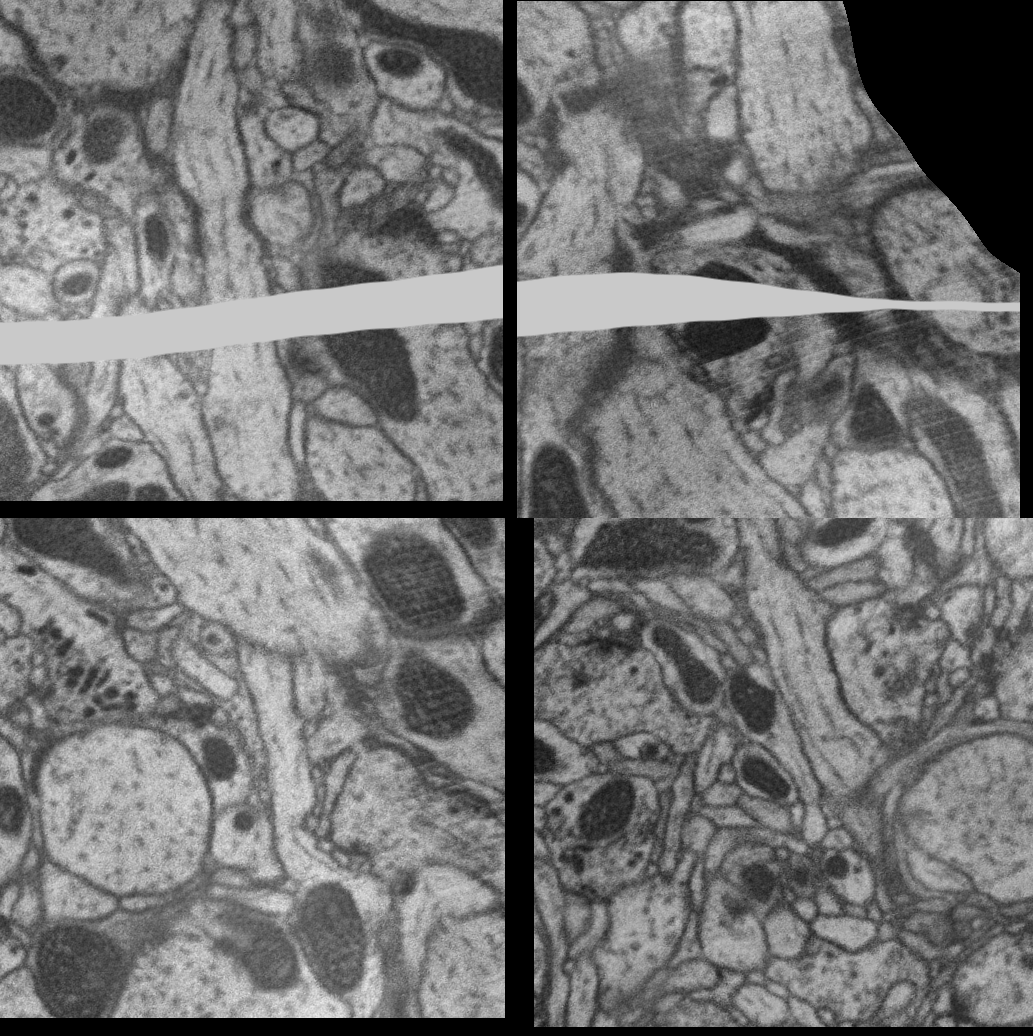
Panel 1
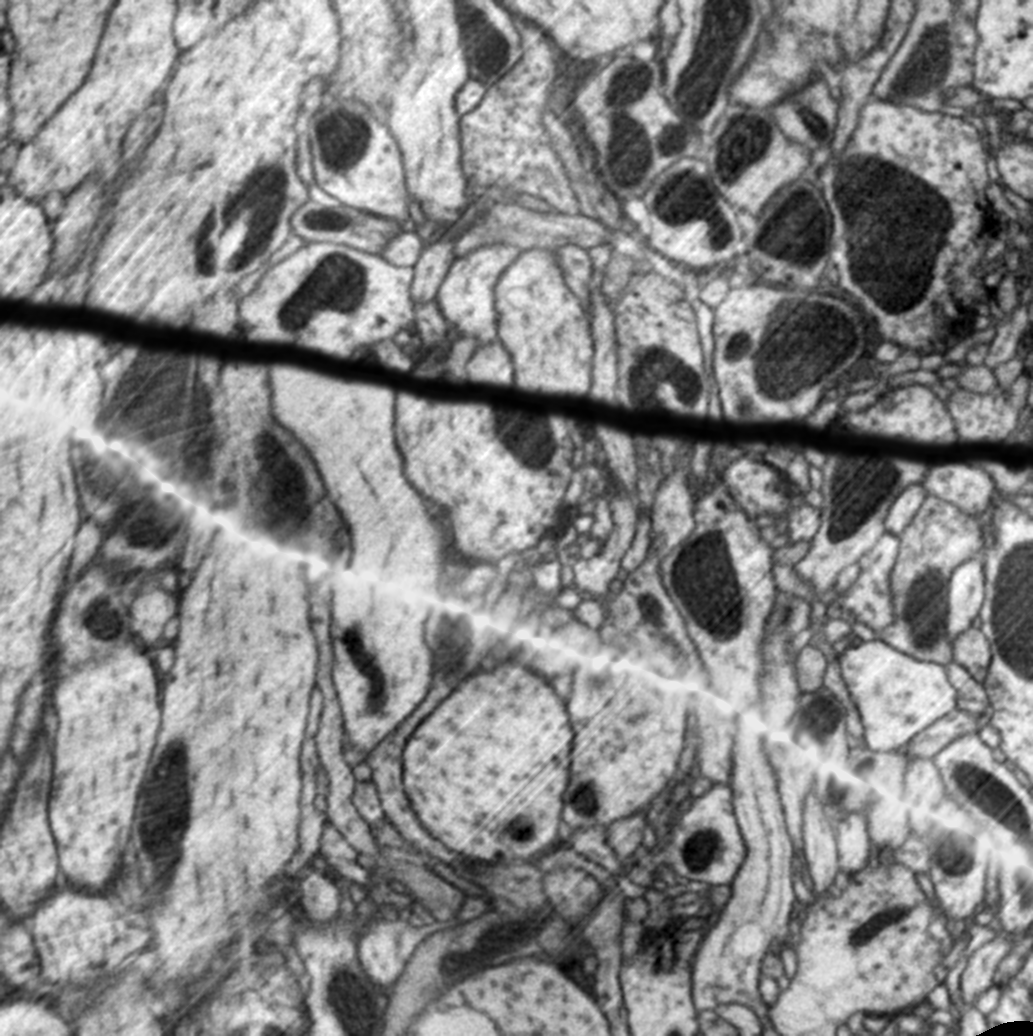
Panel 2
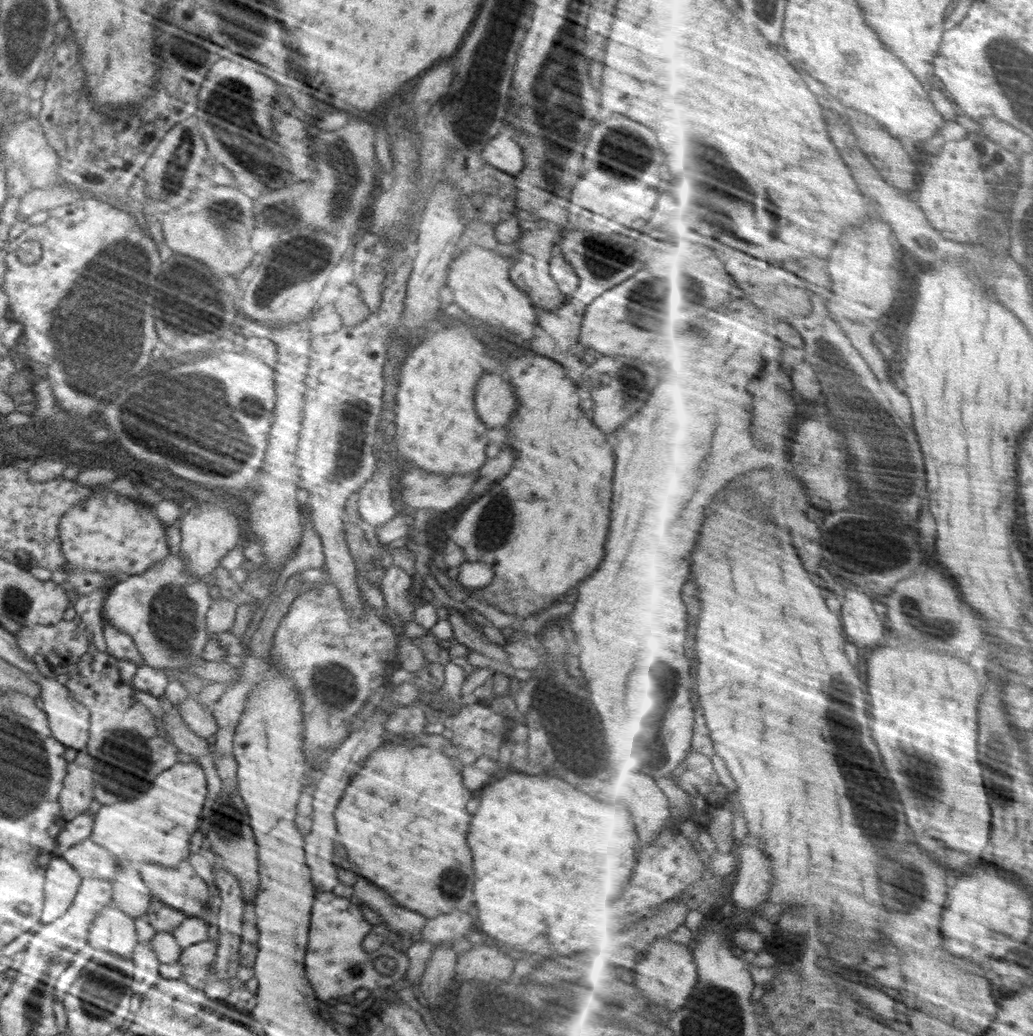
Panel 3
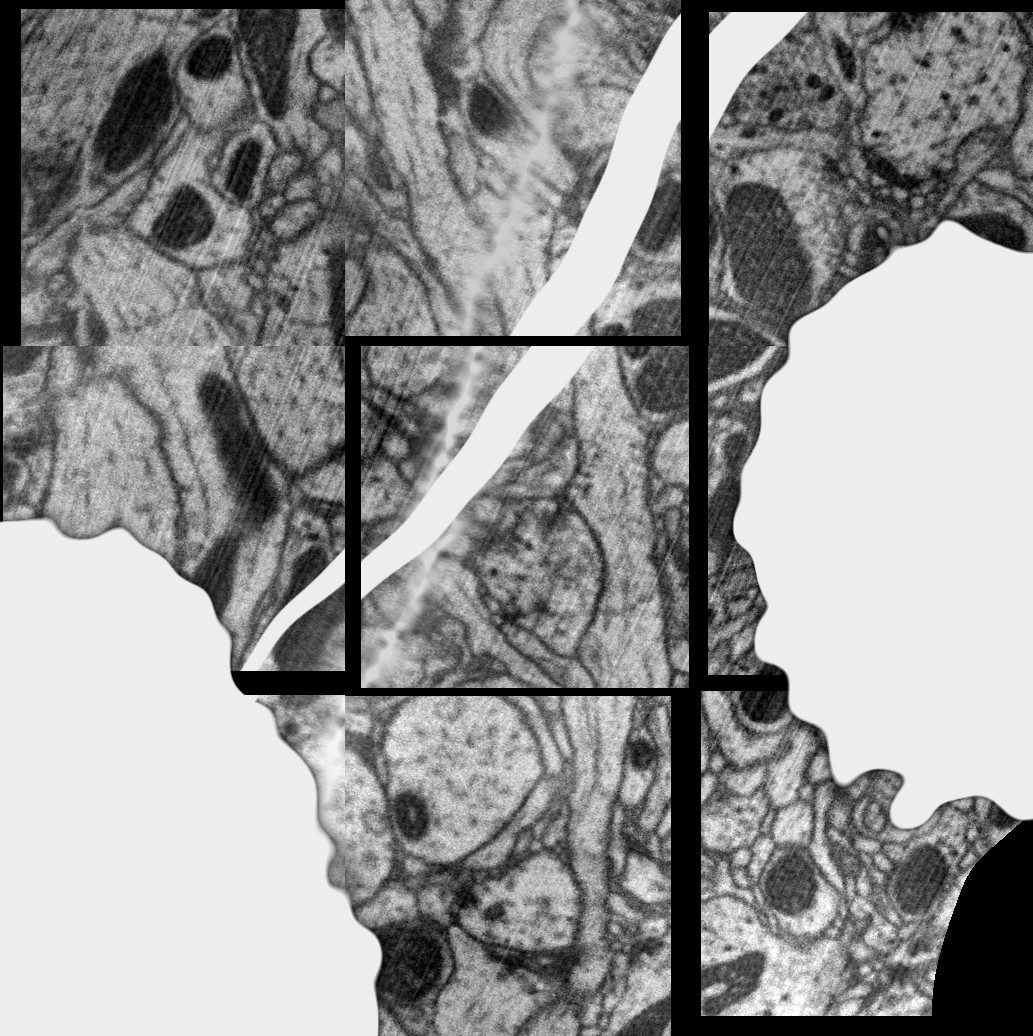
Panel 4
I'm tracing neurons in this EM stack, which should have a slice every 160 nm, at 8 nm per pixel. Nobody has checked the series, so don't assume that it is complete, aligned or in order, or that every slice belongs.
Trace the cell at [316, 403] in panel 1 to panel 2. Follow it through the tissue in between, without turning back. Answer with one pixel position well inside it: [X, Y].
[490, 370]

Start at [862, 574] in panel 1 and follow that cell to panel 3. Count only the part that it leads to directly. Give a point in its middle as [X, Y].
[474, 641]

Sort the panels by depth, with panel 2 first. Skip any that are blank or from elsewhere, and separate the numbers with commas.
2, 3, 4, 1

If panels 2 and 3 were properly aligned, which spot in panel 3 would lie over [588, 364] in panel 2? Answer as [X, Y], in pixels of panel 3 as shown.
[407, 412]

